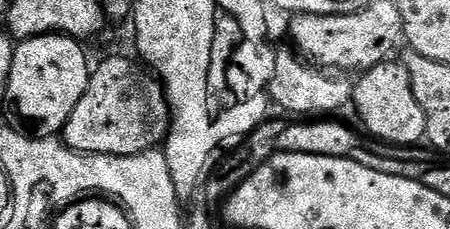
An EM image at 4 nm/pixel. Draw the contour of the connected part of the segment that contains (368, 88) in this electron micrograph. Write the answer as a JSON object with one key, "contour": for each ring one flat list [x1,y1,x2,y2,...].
{"contour":[[389,59,363,70,359,77,360,82,355,82,350,101,353,106,356,104,356,113,360,116,361,123,378,140,389,141,392,145,416,145,427,138,426,115,422,111,422,106,418,104,418,99,414,99,414,87,410,85,410,71,406,71,403,63,396,59]]}

